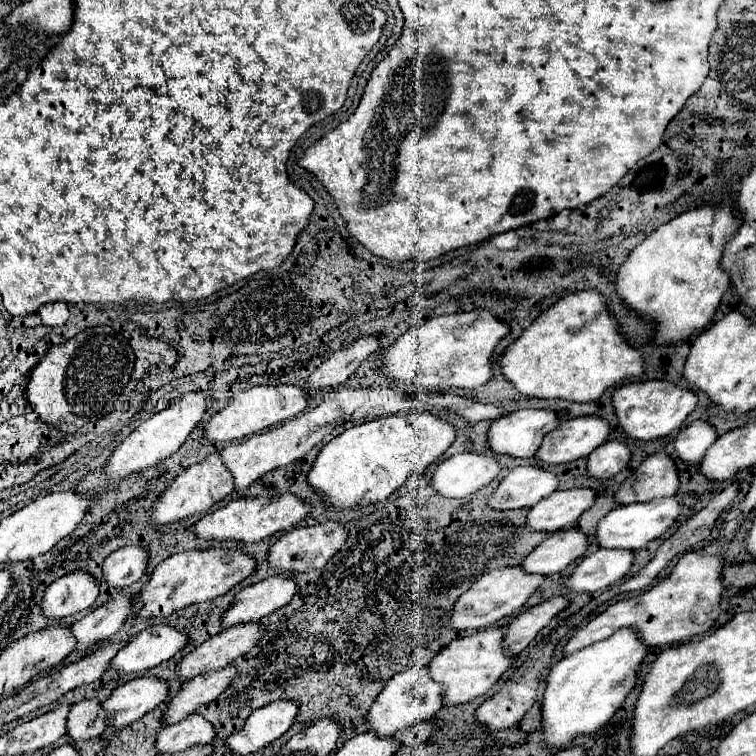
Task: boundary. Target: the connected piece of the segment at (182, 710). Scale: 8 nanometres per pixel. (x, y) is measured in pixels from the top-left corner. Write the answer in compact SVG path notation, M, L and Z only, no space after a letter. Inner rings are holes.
M228 666L218 672L208 672L208 674L192 678L190 682L184 682L178 694L166 704L162 712L162 726L176 724L188 718L190 714L194 714L198 706L208 704L210 700L218 698L226 690L234 674L236 674L234 668Z

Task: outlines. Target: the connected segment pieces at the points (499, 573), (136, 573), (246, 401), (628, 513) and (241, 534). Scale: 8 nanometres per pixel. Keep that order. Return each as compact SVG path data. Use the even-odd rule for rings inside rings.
M520 566L514 568L502 568L486 572L480 580L476 580L456 602L450 616L450 628L456 632L476 632L486 626L492 626L500 618L512 616L544 582L544 576L532 576L520 570Z
M126 546L112 552L102 564L102 578L112 588L124 588L142 578L148 552L140 546Z
M254 386L250 390L238 392L230 398L230 404L216 412L208 422L206 422L206 440L212 444L220 442L232 442L232 440L242 440L252 434L258 434L270 426L276 426L284 420L294 418L296 414L304 412L308 406L308 394L298 388L298 386Z
M660 498L654 502L644 502L644 504L630 504L630 506L618 506L610 510L596 526L596 542L600 548L606 550L638 550L644 548L650 540L662 536L672 522L676 520L680 512L680 504L676 498Z
M282 494L276 498L238 498L238 500L228 502L224 508L218 508L202 516L192 526L192 532L196 538L202 538L202 540L218 540L218 542L234 540L234 542L256 544L276 532L290 530L308 512L310 512L310 506L304 504L300 498L296 498L294 494Z

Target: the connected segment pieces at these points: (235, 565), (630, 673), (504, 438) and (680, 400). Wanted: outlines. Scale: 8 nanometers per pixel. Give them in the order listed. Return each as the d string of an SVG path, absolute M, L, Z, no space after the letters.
M212 548L212 550L190 550L190 552L172 554L156 566L150 580L136 594L134 604L140 604L140 610L136 610L134 616L144 620L166 618L174 614L176 610L188 608L190 604L208 602L232 590L246 576L250 576L254 568L256 568L256 562L238 550Z
M620 630L612 638L590 644L552 666L540 706L542 742L548 748L566 746L572 744L574 738L592 734L604 726L620 708L626 694L634 688L636 670L646 654L648 650L638 642L634 630Z
M518 410L496 418L488 430L488 446L494 454L510 458L532 458L542 444L544 434L558 426L550 410Z
M648 380L648 382L634 382L628 386L620 386L614 390L612 396L612 406L616 410L620 428L634 440L642 440L642 442L658 440L678 430L686 420L686 416L696 408L696 402L698 398L692 390L680 388L664 380Z

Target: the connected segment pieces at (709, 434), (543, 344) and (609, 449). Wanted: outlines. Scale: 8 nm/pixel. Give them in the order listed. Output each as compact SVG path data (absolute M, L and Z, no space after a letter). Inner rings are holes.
M696 420L680 430L674 448L684 464L696 466L702 462L702 458L706 456L712 442L716 442L716 438L718 436L710 424L706 424L704 420Z
M574 292L560 298L552 308L544 310L518 340L514 340L500 356L498 366L502 376L528 398L560 398L568 402L596 402L610 386L622 384L626 378L640 376L644 370L642 356L632 350L618 334L616 322L606 310L606 302L598 292Z
M612 440L612 442L598 446L588 456L586 472L590 478L606 480L606 478L616 476L622 468L626 468L628 460L630 460L630 450L626 448L626 444Z

